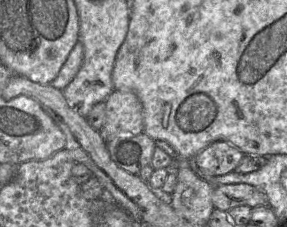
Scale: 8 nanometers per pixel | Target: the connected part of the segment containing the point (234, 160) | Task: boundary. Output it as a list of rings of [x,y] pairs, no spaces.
[[[216,141],[200,151],[195,165],[206,177],[217,177],[235,171],[245,154],[226,141]]]

